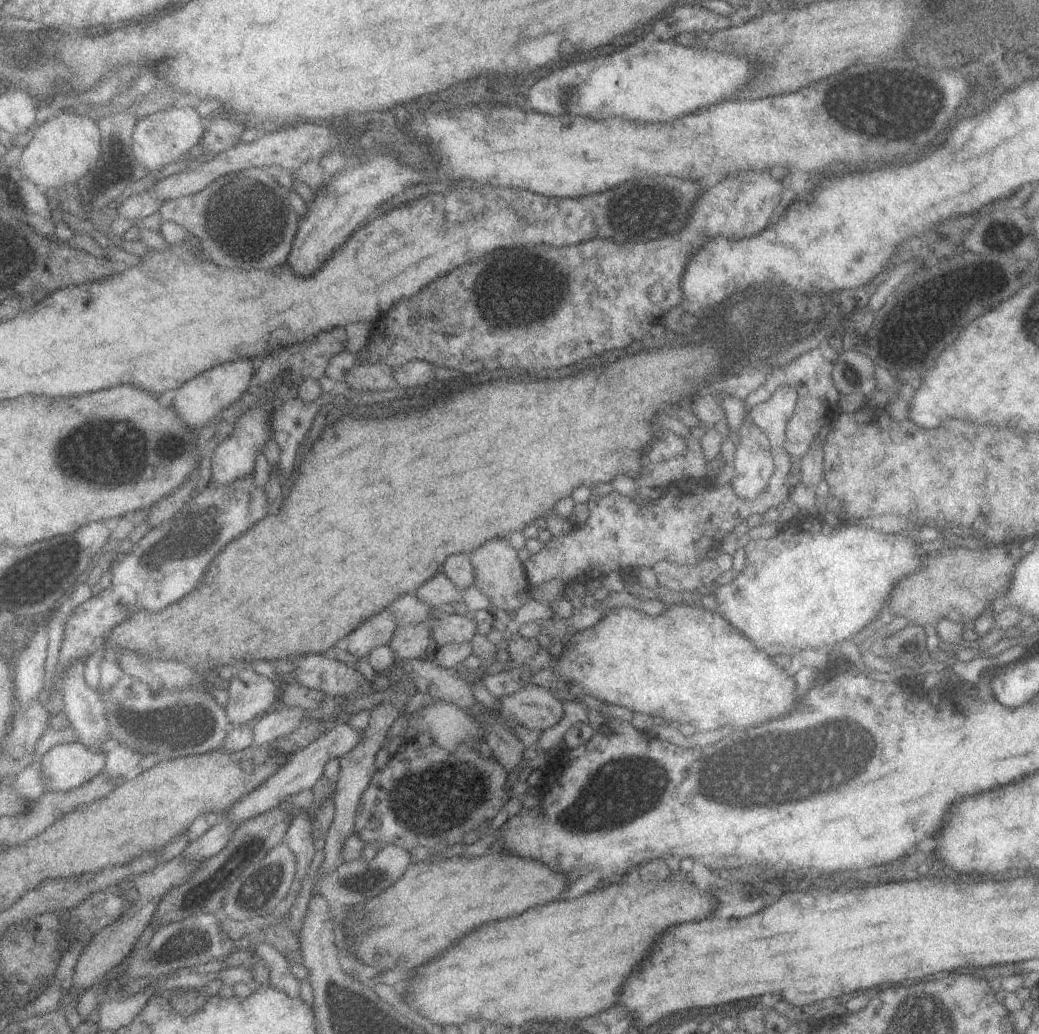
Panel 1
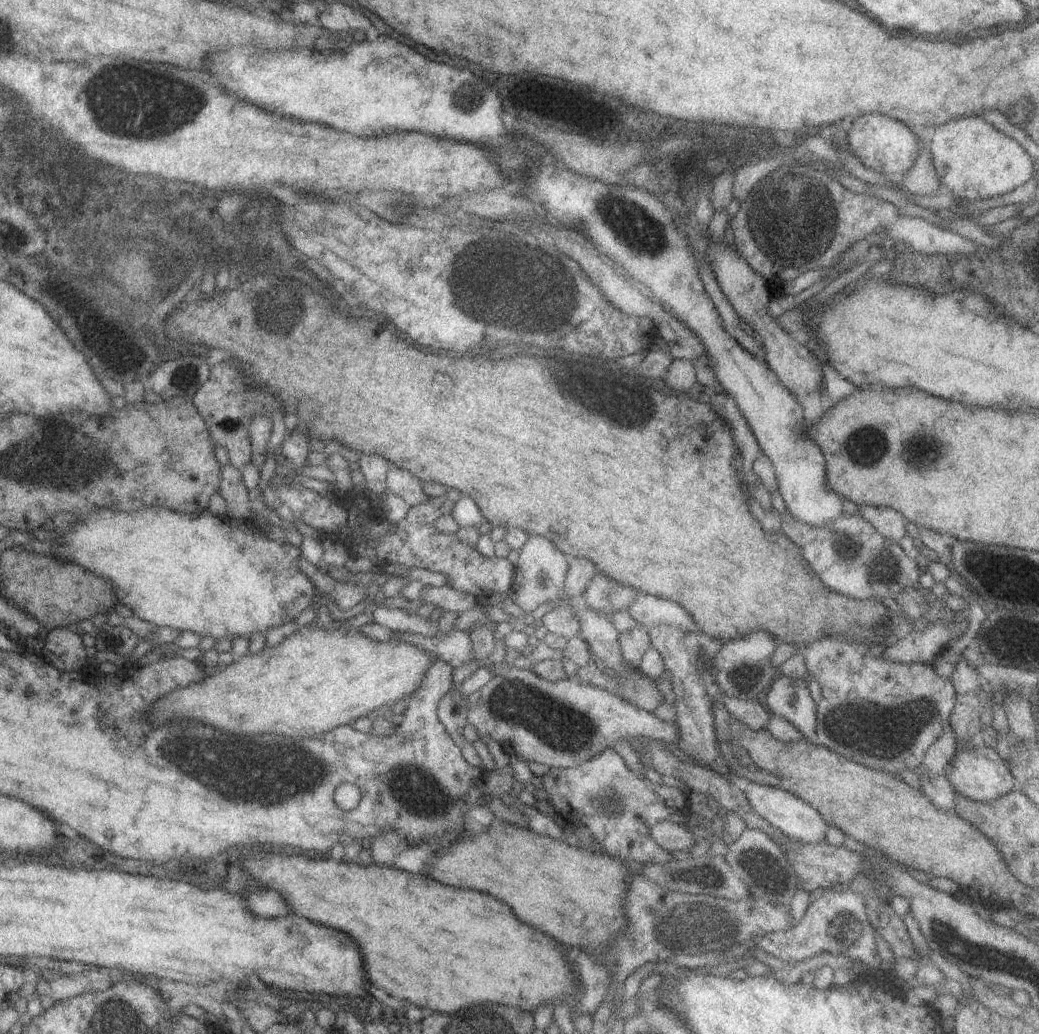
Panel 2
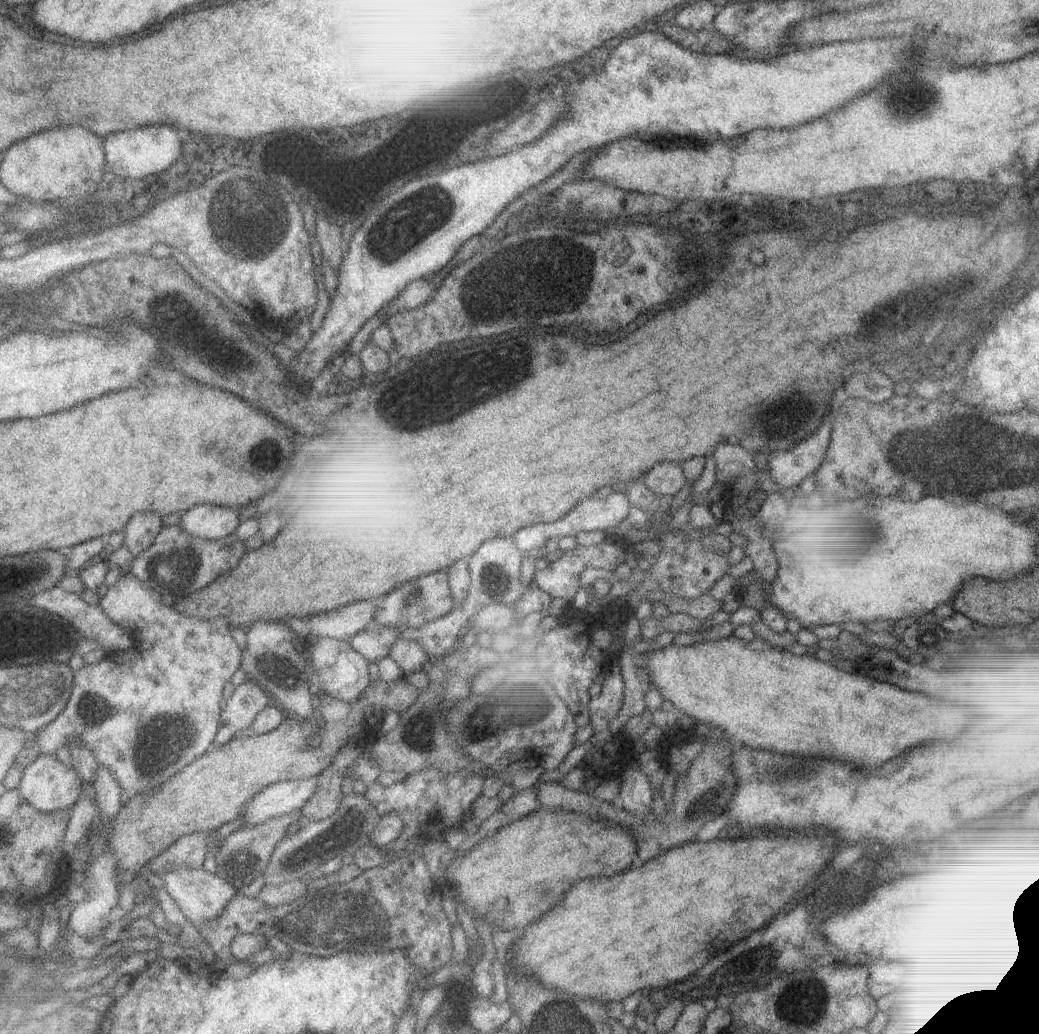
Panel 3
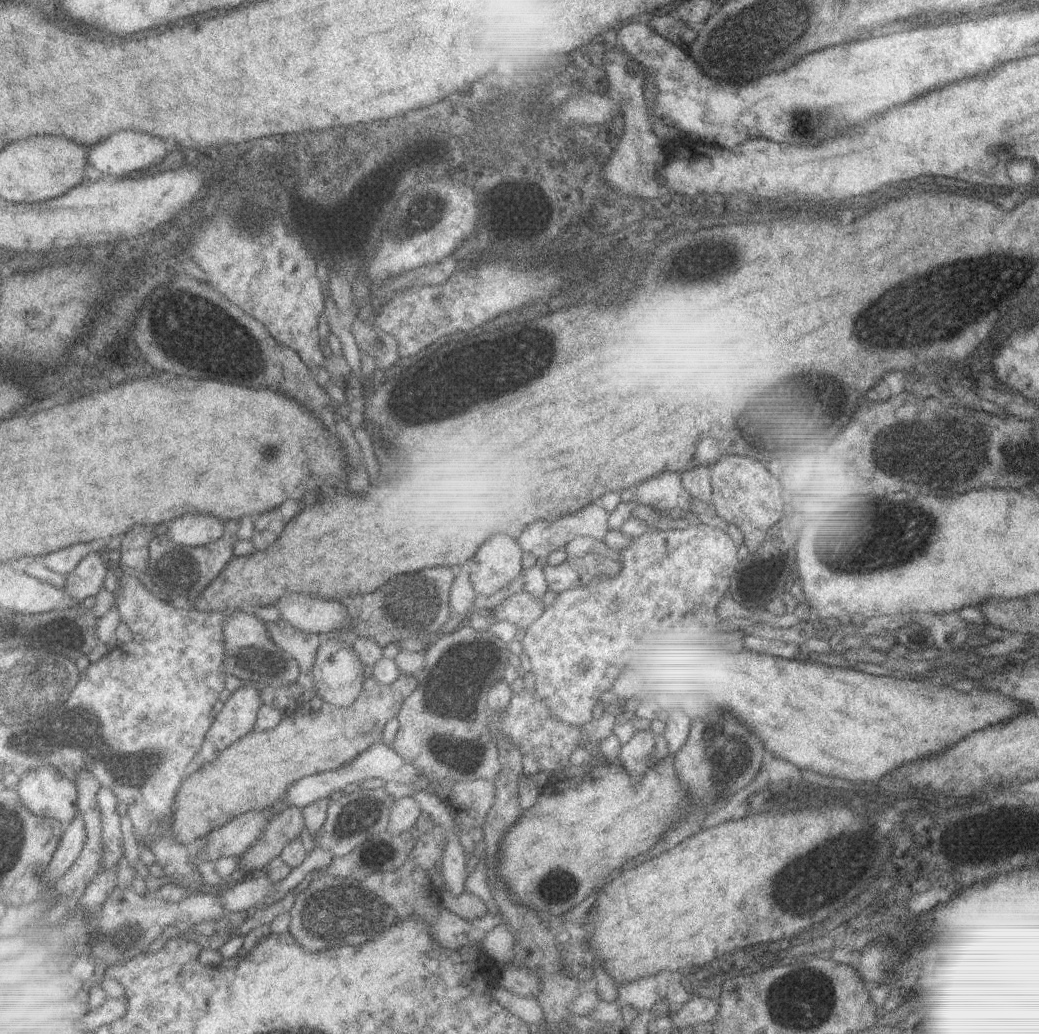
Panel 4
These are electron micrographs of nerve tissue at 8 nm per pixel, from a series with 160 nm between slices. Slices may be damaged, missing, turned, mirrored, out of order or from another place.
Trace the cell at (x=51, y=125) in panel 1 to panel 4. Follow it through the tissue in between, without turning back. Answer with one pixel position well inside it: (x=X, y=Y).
(x=38, y=169)

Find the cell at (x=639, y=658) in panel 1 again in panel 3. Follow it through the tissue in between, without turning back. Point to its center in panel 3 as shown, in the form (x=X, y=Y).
(x=761, y=696)

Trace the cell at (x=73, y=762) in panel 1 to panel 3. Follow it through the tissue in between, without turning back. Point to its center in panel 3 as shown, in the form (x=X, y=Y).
(x=46, y=783)

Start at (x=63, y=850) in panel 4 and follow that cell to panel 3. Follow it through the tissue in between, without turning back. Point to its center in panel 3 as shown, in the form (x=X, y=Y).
(x=82, y=812)

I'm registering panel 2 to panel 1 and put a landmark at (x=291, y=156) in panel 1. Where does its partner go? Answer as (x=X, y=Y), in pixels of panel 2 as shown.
(x=747, y=156)

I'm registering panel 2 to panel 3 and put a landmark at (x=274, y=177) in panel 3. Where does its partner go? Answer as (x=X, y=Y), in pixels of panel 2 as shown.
(x=764, y=177)

